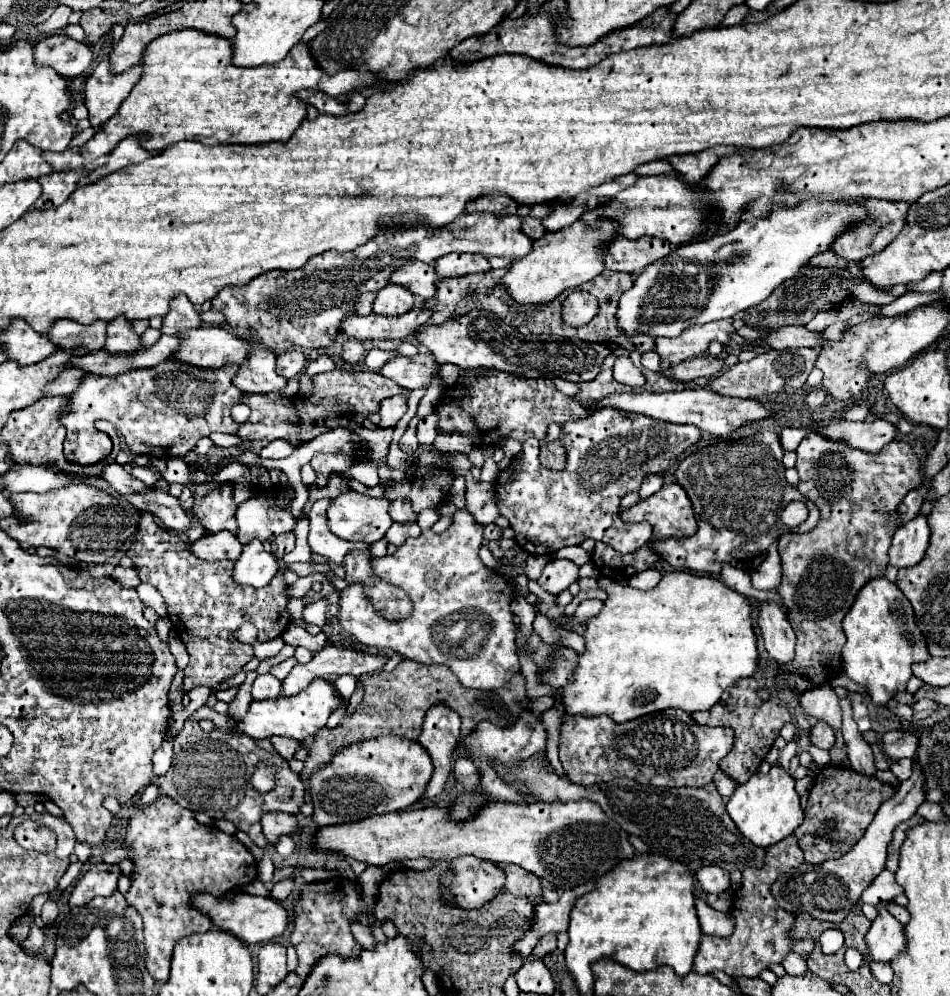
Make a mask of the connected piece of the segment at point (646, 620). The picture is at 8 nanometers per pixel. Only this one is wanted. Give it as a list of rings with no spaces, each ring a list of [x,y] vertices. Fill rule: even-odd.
[[[674,570],[670,574],[664,574],[662,580],[658,582],[658,586],[654,586],[652,590],[640,592],[634,590],[626,584],[620,584],[618,580],[610,580],[606,576],[600,575],[597,579],[599,587],[608,594],[608,600],[604,602],[604,608],[598,616],[590,618],[588,622],[588,630],[584,634],[586,638],[586,652],[580,654],[578,660],[578,670],[574,672],[574,682],[570,682],[570,686],[562,688],[562,698],[564,698],[564,706],[566,712],[570,714],[582,714],[582,716],[600,716],[606,714],[610,716],[614,722],[628,722],[632,718],[650,714],[650,712],[658,712],[658,710],[666,710],[666,708],[682,708],[684,712],[698,712],[698,710],[708,710],[712,708],[724,690],[728,690],[732,684],[736,684],[740,678],[750,678],[758,672],[758,648],[756,648],[756,632],[754,632],[754,618],[752,618],[752,606],[748,602],[748,598],[728,586],[724,586],[718,578],[714,576],[698,576],[686,570]]]

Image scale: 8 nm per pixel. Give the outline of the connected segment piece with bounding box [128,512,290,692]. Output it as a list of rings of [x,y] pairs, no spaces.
[[[148,512],[140,518],[138,534],[128,550],[128,556],[136,566],[138,578],[152,584],[166,600],[172,628],[190,654],[190,664],[184,670],[186,692],[196,686],[216,690],[224,678],[230,678],[244,668],[244,664],[252,658],[252,646],[234,638],[236,628],[244,622],[252,622],[258,628],[258,642],[280,636],[290,624],[290,596],[284,594],[288,584],[284,582],[282,572],[278,572],[264,588],[240,586],[232,578],[232,562],[206,562],[196,558],[178,534],[158,528],[154,516]]]

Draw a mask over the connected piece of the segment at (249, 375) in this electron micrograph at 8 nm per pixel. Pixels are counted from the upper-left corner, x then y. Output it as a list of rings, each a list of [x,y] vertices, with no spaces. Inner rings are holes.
[[[256,346],[246,364],[240,366],[238,374],[234,376],[234,386],[244,392],[276,392],[284,390],[288,380],[276,372],[276,354],[272,350],[264,350]]]

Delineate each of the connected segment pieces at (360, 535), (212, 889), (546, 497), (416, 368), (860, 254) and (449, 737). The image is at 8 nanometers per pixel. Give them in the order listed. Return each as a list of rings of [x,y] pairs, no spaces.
[[[358,492],[340,494],[328,506],[330,532],[350,542],[378,542],[392,526],[386,498],[370,498]]]
[[[160,796],[154,804],[142,810],[136,810],[132,814],[128,832],[124,838],[124,846],[130,846],[134,850],[132,862],[136,864],[136,872],[132,876],[132,886],[126,894],[126,900],[138,910],[138,914],[144,920],[146,968],[154,980],[168,980],[174,944],[188,934],[208,932],[214,926],[212,920],[206,920],[206,916],[200,914],[200,910],[192,906],[192,898],[196,894],[212,894],[214,898],[222,898],[228,890],[254,882],[258,874],[256,862],[254,862],[254,856],[244,848],[242,842],[238,842],[236,836],[228,836],[216,826],[198,824],[190,810],[178,806],[168,796]]]
[[[614,408],[592,410],[586,418],[568,420],[560,434],[568,462],[562,472],[552,472],[538,462],[538,440],[528,438],[522,452],[498,474],[496,502],[516,532],[516,544],[534,556],[550,556],[564,546],[594,538],[626,554],[636,552],[652,537],[647,522],[630,524],[620,518],[620,500],[640,488],[648,474],[666,474],[676,458],[700,440],[696,426],[670,424],[642,414]]]
[[[418,354],[414,358],[406,356],[392,358],[382,366],[380,374],[394,380],[402,388],[416,390],[416,388],[428,388],[432,380],[444,380],[440,376],[440,370],[442,364],[438,364],[432,354]]]
[[[860,198],[870,210],[870,218],[874,222],[866,222],[866,226],[856,226],[854,232],[844,234],[832,250],[846,260],[862,260],[870,254],[884,250],[902,230],[906,222],[906,212],[910,208],[908,202],[890,202],[890,200],[874,200]]]
[[[438,702],[426,712],[422,734],[418,742],[430,752],[434,762],[434,774],[430,786],[422,798],[434,798],[444,790],[444,784],[452,772],[452,754],[460,738],[460,716],[448,704]]]

